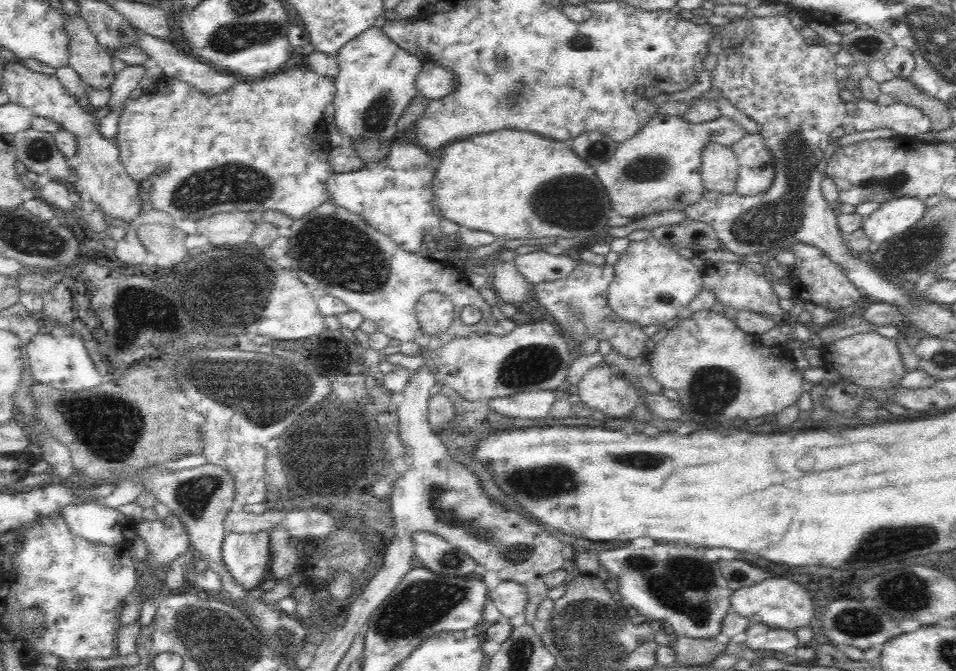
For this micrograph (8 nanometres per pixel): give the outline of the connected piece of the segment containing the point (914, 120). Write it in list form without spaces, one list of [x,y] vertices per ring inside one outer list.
[[[862,99],[858,100],[851,116],[856,132],[892,128],[899,135],[914,137],[932,130],[931,118],[920,108],[907,104],[894,103],[890,106],[882,106],[878,102]]]

